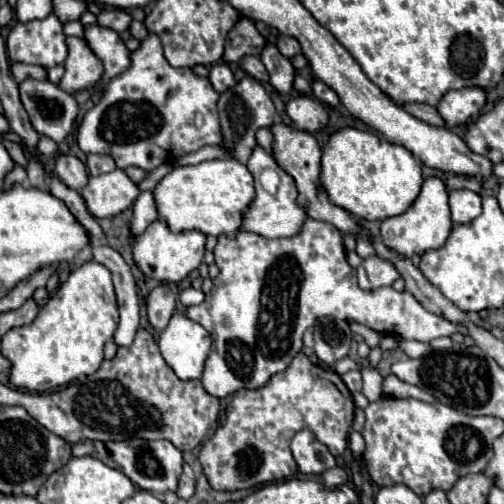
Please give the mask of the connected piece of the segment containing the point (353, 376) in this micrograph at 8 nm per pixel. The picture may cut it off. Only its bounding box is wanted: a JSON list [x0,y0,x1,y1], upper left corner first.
[341,369,361,391]

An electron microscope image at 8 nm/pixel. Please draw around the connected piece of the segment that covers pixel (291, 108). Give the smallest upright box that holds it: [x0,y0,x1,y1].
[287,95,329,133]

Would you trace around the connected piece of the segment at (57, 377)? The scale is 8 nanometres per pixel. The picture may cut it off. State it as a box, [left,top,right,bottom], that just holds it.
[1,261,119,393]

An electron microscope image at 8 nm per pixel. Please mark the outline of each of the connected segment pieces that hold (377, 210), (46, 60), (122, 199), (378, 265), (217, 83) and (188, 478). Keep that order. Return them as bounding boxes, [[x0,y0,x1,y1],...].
[[321,127,423,219],[7,15,67,67],[81,169,139,217],[357,255,399,291],[209,63,237,93],[177,463,197,499]]

